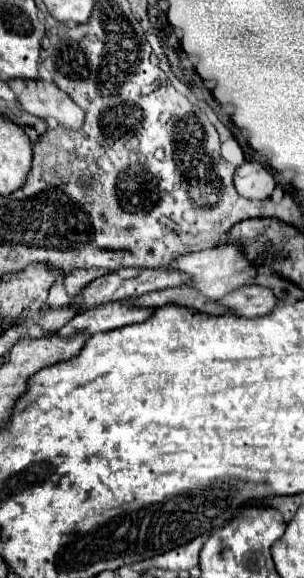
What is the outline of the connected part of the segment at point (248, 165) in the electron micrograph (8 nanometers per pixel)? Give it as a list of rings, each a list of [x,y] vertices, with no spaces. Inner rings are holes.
[[[258,161],[242,163],[234,173],[236,191],[246,199],[266,199],[272,195],[276,181]]]

